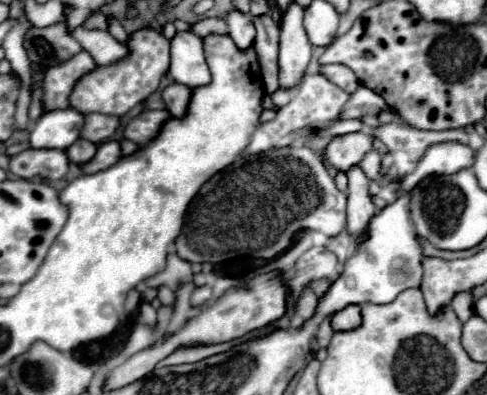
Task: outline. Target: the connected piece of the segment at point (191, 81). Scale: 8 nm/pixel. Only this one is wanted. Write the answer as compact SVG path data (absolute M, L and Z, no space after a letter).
M177 31L171 39L171 67L169 75L187 87L207 85L211 81L209 67L203 55L201 37L191 31Z

